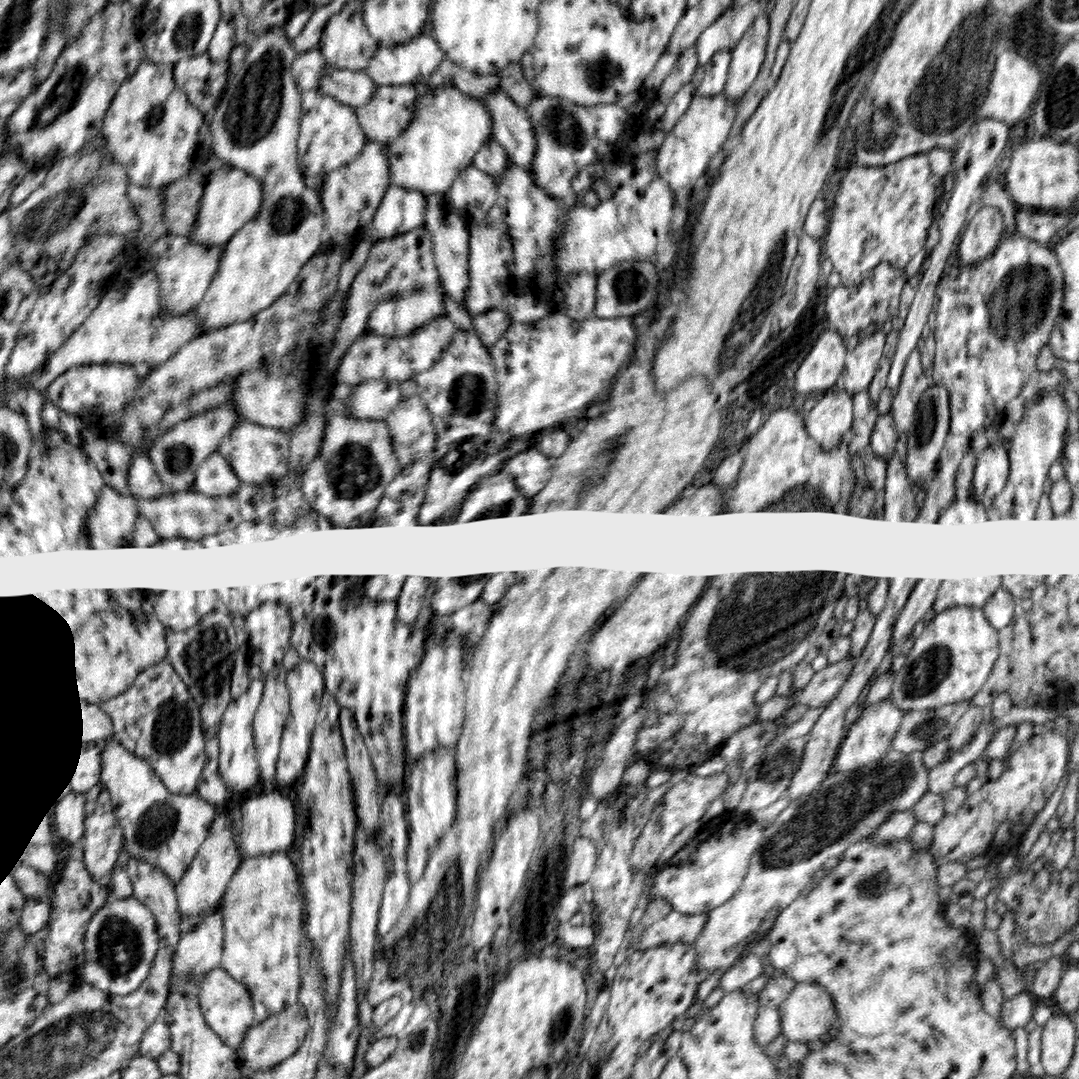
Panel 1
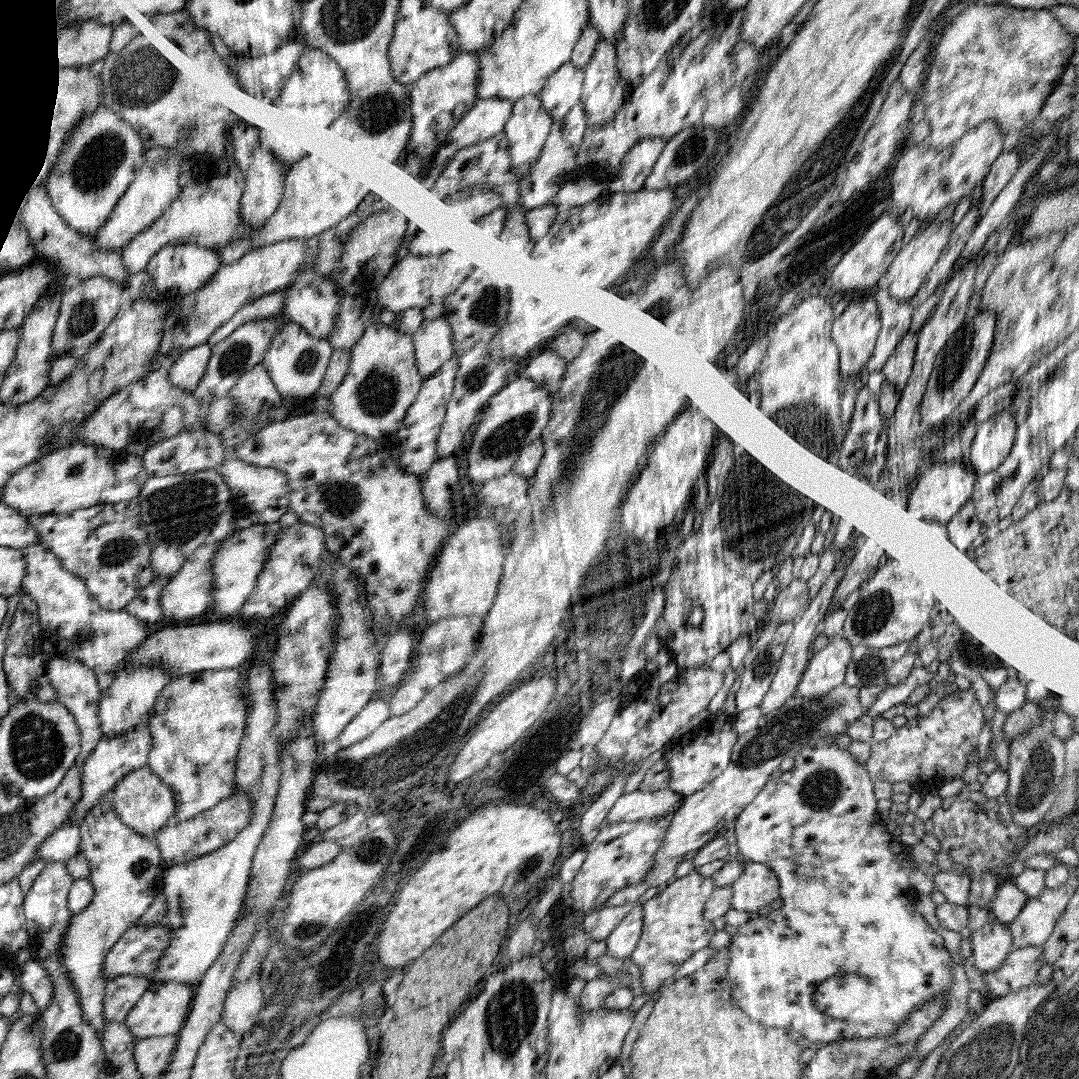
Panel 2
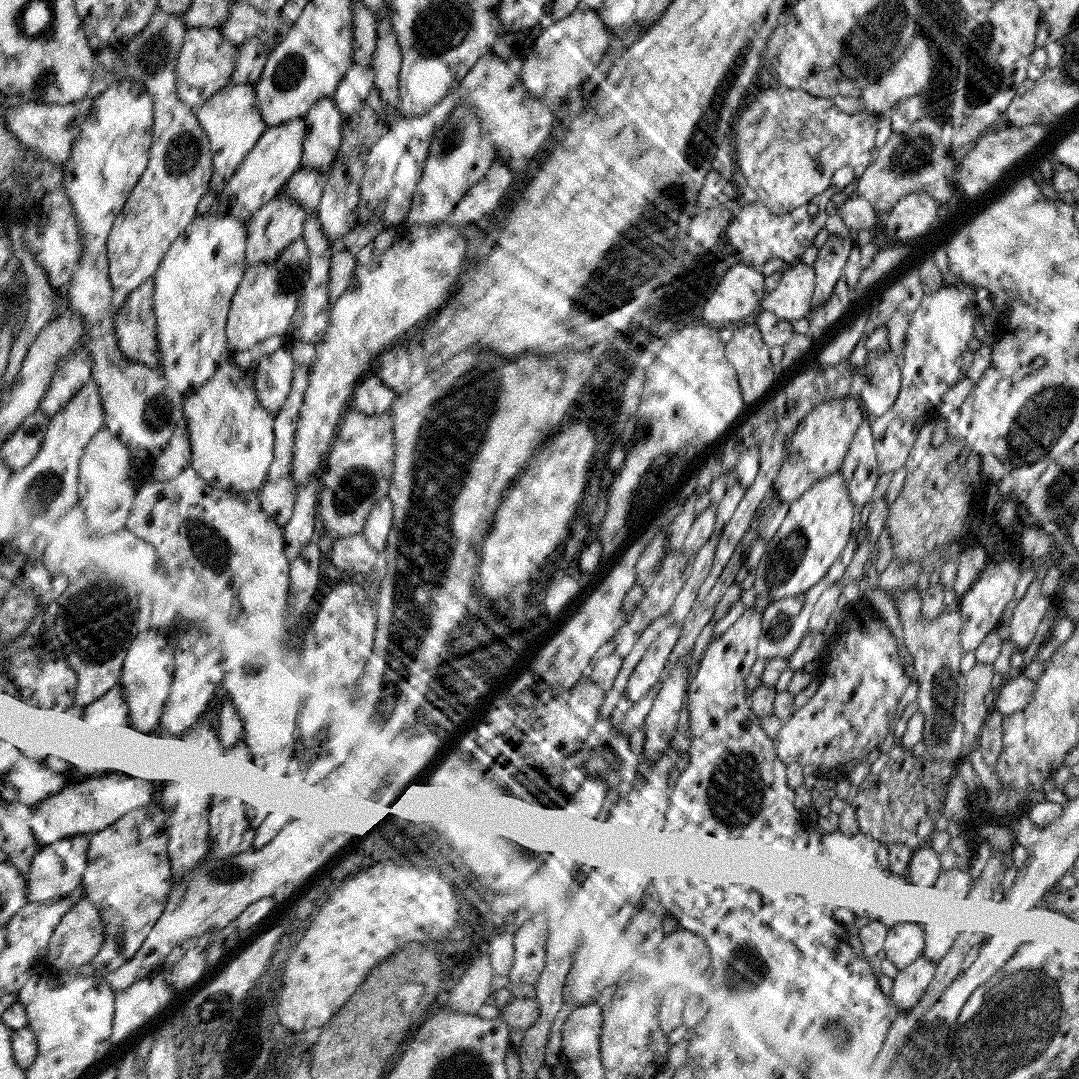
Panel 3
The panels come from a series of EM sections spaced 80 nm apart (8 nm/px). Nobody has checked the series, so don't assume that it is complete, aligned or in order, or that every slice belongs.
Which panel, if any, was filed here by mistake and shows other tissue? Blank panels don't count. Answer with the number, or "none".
none

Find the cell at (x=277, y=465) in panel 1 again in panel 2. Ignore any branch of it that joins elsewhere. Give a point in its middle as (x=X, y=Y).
(x=299, y=365)

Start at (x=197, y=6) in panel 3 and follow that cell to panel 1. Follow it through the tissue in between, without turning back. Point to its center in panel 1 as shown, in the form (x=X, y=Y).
(x=353, y=88)

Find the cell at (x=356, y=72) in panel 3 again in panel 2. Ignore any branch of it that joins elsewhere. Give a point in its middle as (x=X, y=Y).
(x=564, y=89)

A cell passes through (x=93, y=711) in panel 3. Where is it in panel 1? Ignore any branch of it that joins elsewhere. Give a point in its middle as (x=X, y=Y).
(x=238, y=759)

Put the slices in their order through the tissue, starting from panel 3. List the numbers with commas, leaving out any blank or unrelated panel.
3, 2, 1

